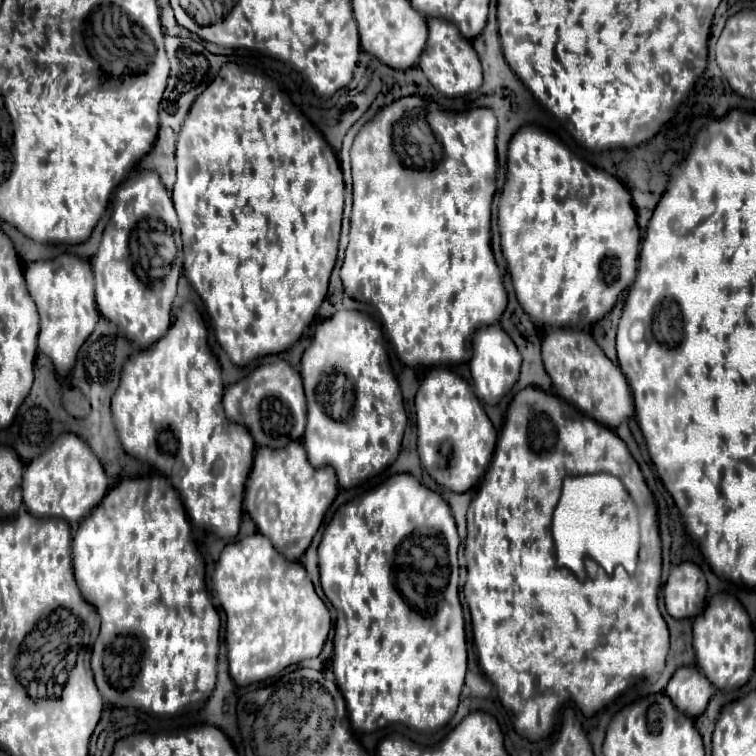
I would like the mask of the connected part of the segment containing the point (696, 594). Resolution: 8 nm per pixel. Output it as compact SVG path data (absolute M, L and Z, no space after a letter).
M684 561L672 567L664 587L664 603L668 613L678 619L698 615L704 607L706 589L706 577L696 563Z

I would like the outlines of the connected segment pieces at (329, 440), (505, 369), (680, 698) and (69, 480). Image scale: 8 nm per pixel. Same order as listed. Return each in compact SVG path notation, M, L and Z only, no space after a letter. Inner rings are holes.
M342 309L336 311L330 319L316 325L312 343L302 355L300 375L308 401L308 423L302 445L306 449L310 465L334 467L339 487L350 489L394 463L406 427L406 411L398 381L392 373L388 353L384 349L382 329L370 315ZM334 365L338 365L338 369L342 369L342 373L346 373L346 377L354 381L356 395L354 409L350 409L348 417L340 421L329 417L314 399L318 377L326 373L326 369L334 369Z
M484 325L478 327L474 333L474 343L472 343L472 359L470 359L470 373L474 379L474 391L482 403L496 405L516 383L518 373L520 373L520 363L522 357L514 345L514 341L508 337L508 333L498 325Z
M696 665L678 667L666 687L666 695L674 701L674 705L678 705L682 713L690 713L690 717L704 713L712 693L714 685Z
M74 433L60 435L48 451L26 465L22 480L23 503L36 517L60 517L78 523L102 501L108 491L108 479L102 463L90 445Z

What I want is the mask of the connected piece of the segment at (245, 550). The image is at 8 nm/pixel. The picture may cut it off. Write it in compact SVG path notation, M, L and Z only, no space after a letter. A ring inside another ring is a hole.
M254 533L254 535L248 535L236 543L228 543L218 559L218 565L216 565L216 571L212 575L212 581L214 581L214 591L218 595L218 601L222 605L222 609L226 611L226 647L228 647L228 663L230 663L230 677L234 679L236 685L250 685L250 683L258 683L258 681L264 681L268 677L274 677L276 673L280 673L284 667L288 665L294 665L294 663L300 663L302 659L310 659L310 657L316 657L320 655L322 647L324 647L324 641L328 637L328 631L330 631L330 611L328 607L324 605L324 601L316 595L314 591L314 585L312 581L306 577L306 569L298 563L298 561L288 561L286 557L282 557L270 543L268 537L260 535L260 533Z

